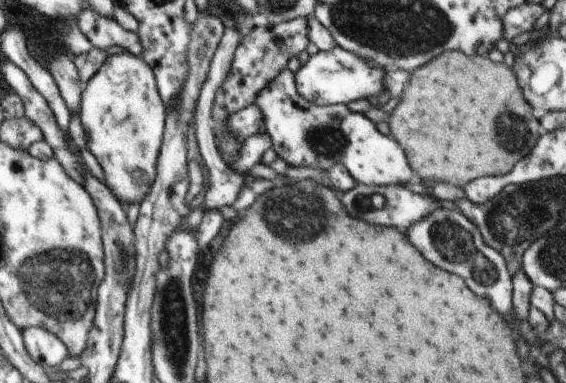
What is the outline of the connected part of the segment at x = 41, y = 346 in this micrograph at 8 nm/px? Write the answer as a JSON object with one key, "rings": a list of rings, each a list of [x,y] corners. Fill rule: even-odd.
{"rings":[[[27,327],[22,330],[24,347],[39,366],[57,366],[68,355],[68,348],[61,339],[43,327]]]}

